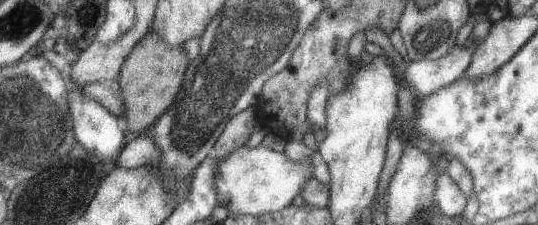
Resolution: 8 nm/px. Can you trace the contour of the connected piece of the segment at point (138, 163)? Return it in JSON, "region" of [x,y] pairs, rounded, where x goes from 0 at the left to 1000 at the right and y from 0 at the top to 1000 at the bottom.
{"region":[[[258,600],[229,653],[216,738],[223,751],[249,751],[264,738],[290,751],[297,711],[299,680],[286,622],[271,600]]]}

